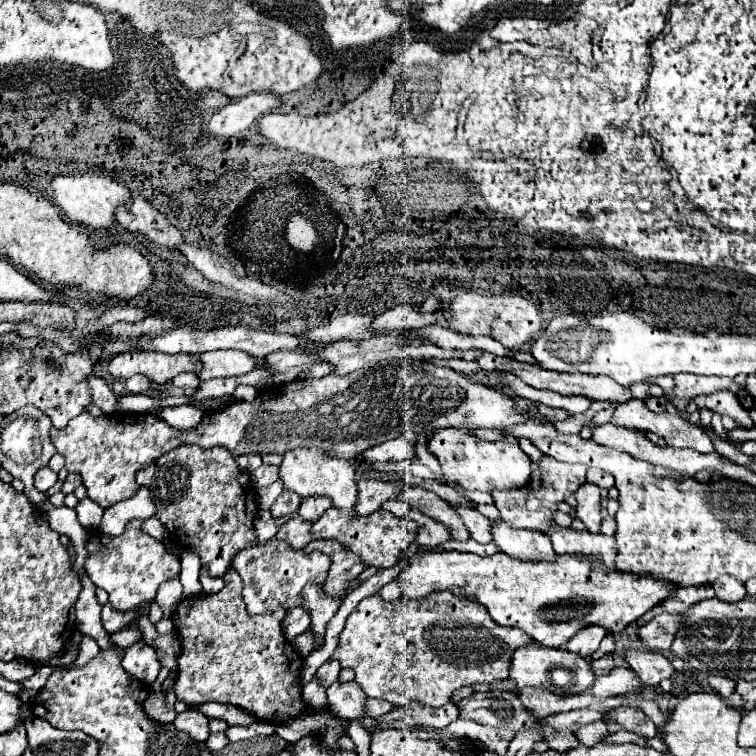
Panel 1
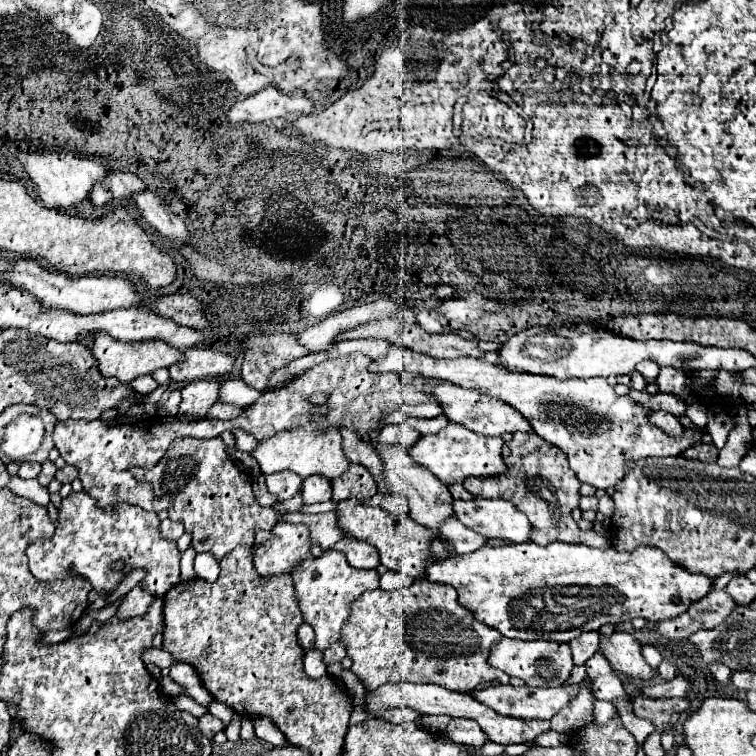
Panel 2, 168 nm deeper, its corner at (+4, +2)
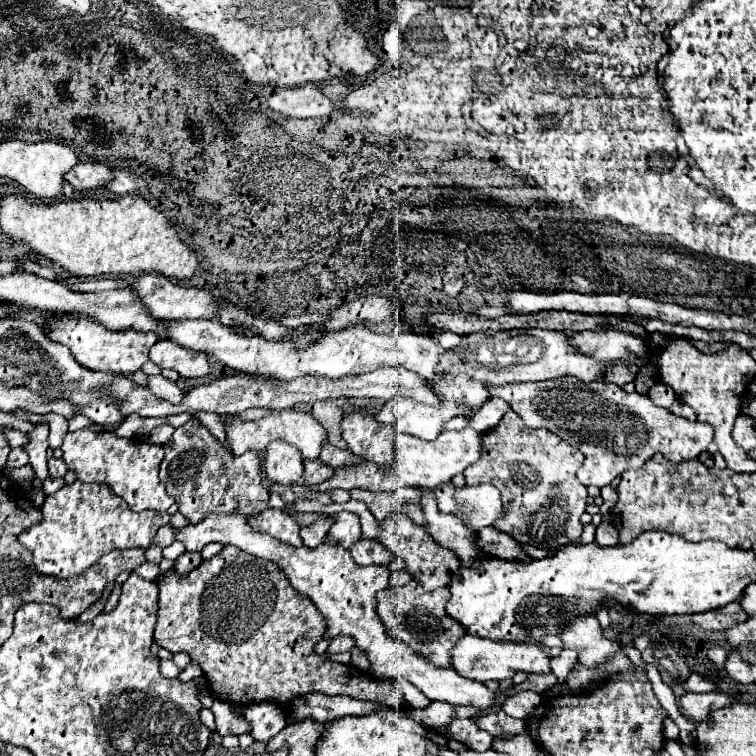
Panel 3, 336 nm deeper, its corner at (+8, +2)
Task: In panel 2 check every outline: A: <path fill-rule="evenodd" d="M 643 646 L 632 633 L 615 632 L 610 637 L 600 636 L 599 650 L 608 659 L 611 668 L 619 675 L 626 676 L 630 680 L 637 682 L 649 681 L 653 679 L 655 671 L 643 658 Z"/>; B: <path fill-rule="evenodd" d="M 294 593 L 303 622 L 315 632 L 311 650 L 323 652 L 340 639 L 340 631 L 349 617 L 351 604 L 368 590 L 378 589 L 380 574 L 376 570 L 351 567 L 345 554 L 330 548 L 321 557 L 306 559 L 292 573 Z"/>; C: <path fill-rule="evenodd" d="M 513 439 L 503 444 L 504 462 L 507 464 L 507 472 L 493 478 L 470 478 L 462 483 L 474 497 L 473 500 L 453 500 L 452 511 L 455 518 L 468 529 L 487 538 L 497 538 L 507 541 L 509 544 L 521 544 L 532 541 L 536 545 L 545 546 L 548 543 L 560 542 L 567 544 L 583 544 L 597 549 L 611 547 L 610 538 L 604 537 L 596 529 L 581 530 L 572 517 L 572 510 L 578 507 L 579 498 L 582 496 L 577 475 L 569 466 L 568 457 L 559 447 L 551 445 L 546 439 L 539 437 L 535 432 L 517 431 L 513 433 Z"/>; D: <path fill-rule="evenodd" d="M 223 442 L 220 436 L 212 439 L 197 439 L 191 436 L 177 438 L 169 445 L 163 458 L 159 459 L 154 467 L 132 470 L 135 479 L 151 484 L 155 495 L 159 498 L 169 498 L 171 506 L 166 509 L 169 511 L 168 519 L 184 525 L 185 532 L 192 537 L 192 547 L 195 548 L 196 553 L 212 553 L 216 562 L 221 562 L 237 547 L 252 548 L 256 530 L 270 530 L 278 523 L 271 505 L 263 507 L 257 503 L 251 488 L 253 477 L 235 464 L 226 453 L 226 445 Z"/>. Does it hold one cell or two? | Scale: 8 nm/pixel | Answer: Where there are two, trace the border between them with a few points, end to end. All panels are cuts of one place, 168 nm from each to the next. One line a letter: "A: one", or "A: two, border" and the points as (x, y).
A: one
B: one
C: two, border (476, 498), (503, 498), (511, 502), (528, 519), (531, 529), (529, 538), (531, 540)
D: one

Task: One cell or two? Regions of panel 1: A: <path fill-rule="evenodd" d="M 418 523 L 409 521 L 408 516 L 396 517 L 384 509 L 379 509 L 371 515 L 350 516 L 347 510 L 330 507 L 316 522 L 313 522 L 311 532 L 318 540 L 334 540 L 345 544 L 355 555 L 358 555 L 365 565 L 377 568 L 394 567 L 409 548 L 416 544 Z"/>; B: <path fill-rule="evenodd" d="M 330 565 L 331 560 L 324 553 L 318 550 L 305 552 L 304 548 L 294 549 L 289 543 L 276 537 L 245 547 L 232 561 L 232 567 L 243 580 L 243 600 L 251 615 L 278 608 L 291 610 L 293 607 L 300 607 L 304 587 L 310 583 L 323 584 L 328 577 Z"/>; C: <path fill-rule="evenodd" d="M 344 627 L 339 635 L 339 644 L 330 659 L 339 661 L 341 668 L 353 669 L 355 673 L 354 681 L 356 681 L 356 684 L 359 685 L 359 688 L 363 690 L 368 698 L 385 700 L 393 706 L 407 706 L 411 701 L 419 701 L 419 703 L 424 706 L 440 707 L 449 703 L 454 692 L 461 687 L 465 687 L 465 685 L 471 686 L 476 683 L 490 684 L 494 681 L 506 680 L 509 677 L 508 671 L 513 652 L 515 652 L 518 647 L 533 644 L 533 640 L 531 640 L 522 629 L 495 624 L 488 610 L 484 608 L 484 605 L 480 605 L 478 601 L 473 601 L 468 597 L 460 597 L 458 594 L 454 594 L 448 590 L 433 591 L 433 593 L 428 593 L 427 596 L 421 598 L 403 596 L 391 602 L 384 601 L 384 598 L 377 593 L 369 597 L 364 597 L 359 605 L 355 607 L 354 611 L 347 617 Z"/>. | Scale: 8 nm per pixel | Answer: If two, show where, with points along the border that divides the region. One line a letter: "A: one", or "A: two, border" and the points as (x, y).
A: one
B: one
C: one

